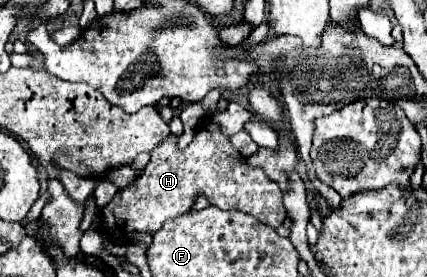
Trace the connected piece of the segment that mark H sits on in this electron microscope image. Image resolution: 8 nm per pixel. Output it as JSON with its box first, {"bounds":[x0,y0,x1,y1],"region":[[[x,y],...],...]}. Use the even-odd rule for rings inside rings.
{"bounds":[97,116,287,238],"region":[[[211,116],[195,132],[185,150],[179,150],[177,142],[179,136],[169,134],[165,142],[153,148],[147,168],[129,186],[117,190],[107,206],[97,208],[103,230],[107,230],[111,236],[123,238],[127,238],[131,230],[155,234],[167,220],[189,212],[197,196],[205,196],[209,204],[223,210],[247,212],[273,228],[283,224],[287,218],[283,192],[273,180],[267,178],[263,168],[247,164],[245,156],[231,146],[229,136]]]}

